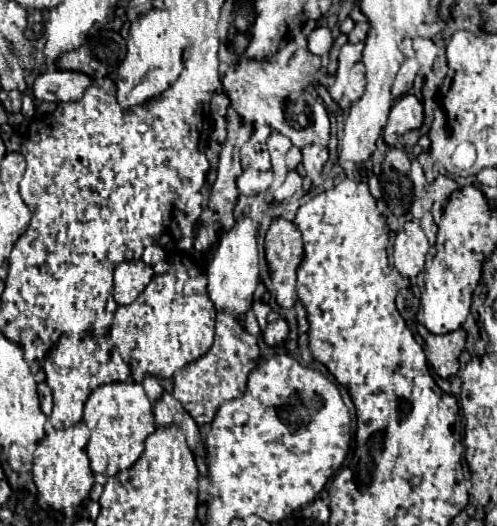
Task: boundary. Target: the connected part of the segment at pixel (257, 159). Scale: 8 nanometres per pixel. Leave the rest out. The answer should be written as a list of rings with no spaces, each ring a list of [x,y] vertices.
[[[261,149],[259,153],[249,155],[249,165],[255,167],[255,169],[261,169],[261,171],[269,169],[269,167],[271,167],[271,165],[269,165],[269,153],[267,153],[265,149]]]

